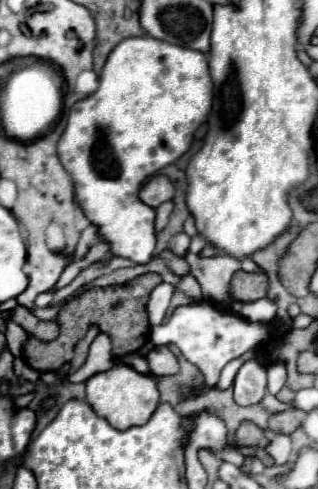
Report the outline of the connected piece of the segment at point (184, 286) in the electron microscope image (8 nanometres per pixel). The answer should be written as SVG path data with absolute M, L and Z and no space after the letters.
M185 275L183 279L181 279L181 291L193 291L193 297L195 299L199 299L199 301L203 301L203 295L201 295L201 289L199 289L199 283L195 281L195 277L193 275Z

